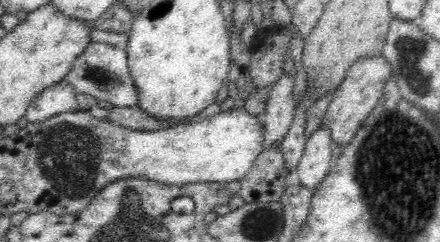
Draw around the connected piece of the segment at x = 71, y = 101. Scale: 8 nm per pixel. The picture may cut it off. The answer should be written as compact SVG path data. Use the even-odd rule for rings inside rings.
M63 80L41 90L27 106L22 122L35 123L62 112L78 110L77 92L72 84Z

